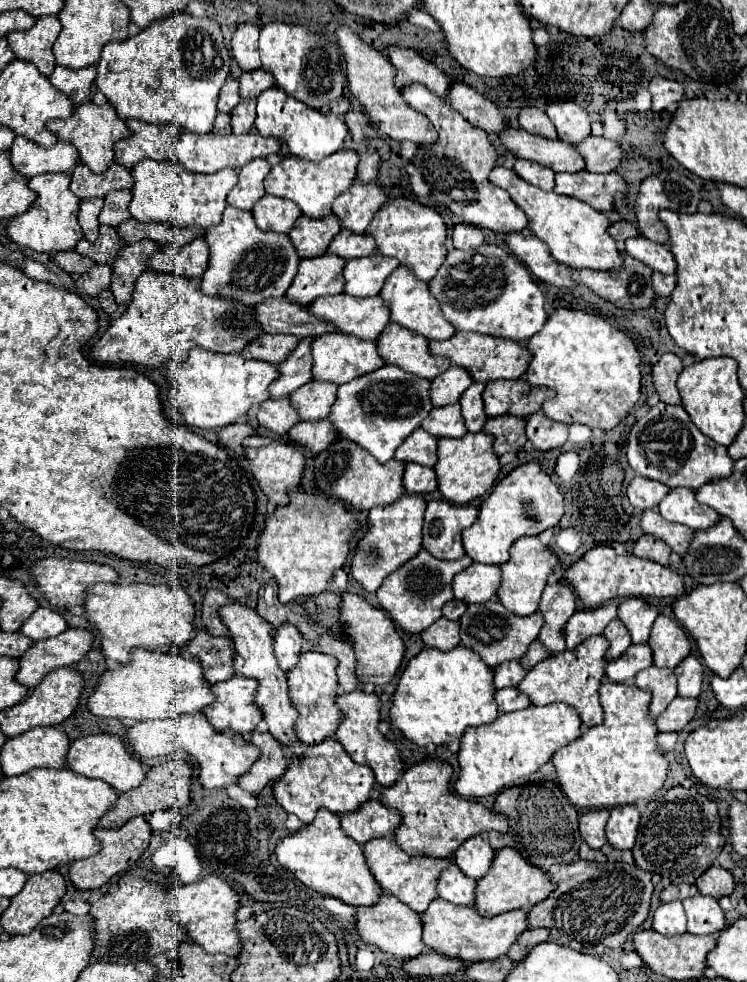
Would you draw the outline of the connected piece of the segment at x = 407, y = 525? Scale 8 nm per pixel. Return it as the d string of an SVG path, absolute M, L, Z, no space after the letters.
M404 494L392 506L376 506L368 514L368 532L358 542L352 574L364 586L366 592L376 592L382 580L400 568L404 562L414 558L422 550L422 522L424 522L426 500L418 494Z

